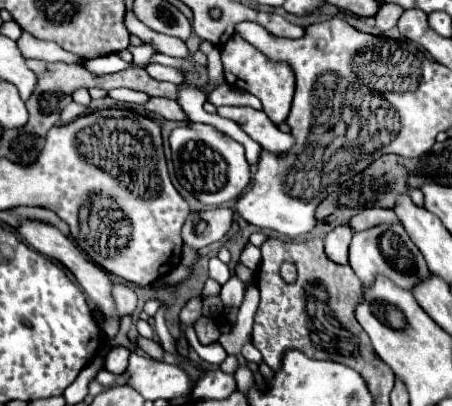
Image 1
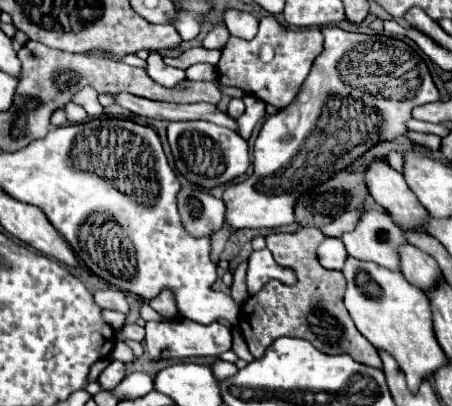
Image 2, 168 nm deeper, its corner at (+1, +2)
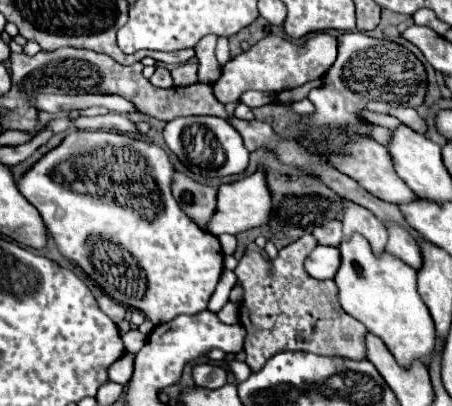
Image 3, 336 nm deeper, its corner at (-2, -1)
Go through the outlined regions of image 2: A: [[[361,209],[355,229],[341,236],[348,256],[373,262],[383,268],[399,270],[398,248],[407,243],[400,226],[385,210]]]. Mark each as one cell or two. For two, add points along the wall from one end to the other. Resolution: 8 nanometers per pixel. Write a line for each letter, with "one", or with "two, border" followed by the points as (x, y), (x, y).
A: one

